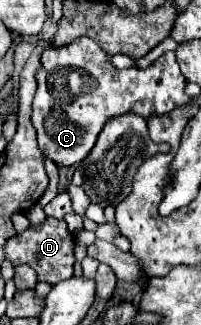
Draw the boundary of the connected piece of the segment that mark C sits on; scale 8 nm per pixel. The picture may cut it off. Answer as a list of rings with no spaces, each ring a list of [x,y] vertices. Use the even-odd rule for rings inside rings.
[[[79,37],[71,45],[47,47],[41,55],[43,69],[37,73],[37,93],[31,105],[31,121],[37,129],[39,149],[61,167],[81,163],[93,149],[107,119],[135,113],[141,117],[167,115],[175,107],[185,107],[185,81],[175,61],[175,53],[163,53],[147,69],[115,69],[111,57],[89,37]]]

